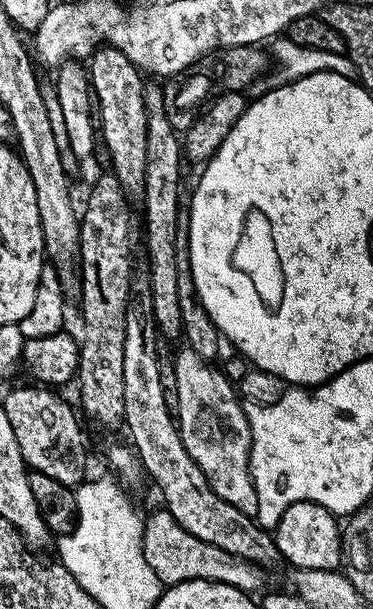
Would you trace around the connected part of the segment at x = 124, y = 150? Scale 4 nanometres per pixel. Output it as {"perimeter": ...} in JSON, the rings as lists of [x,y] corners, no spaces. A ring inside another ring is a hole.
{"perimeter":[[[110,47],[96,48],[89,58],[91,92],[97,102],[101,145],[111,156],[110,172],[121,183],[128,198],[142,198],[145,187],[145,135],[147,112],[143,103],[144,74],[124,53]],[[91,64],[91,65],[90,65]],[[144,80],[144,81],[143,81]]]}

